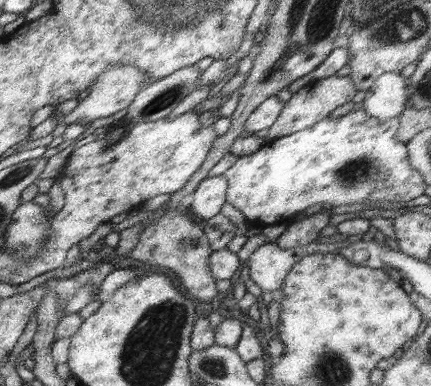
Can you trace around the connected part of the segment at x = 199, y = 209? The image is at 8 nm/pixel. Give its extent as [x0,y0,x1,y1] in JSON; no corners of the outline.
[191,175,229,220]

